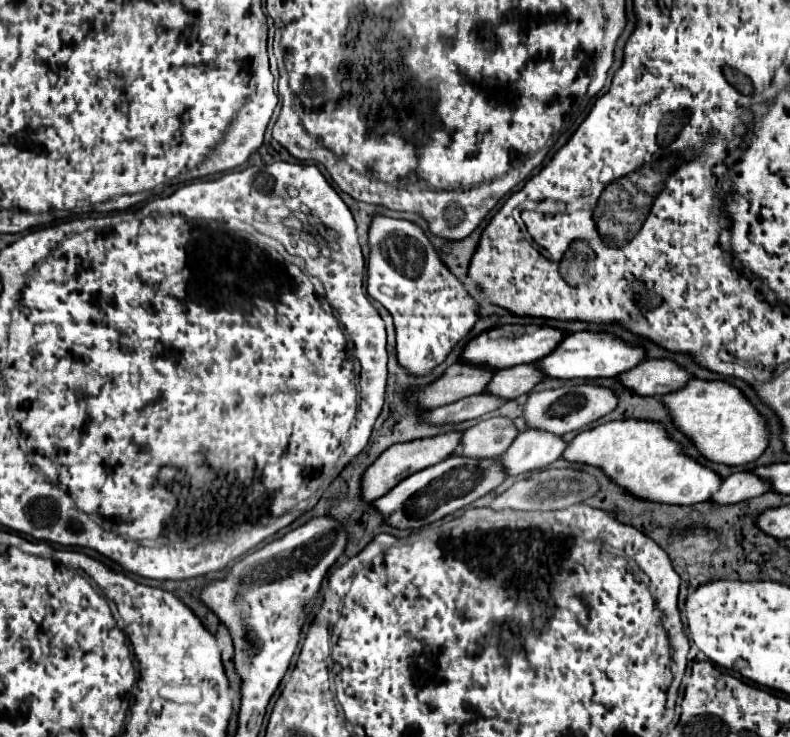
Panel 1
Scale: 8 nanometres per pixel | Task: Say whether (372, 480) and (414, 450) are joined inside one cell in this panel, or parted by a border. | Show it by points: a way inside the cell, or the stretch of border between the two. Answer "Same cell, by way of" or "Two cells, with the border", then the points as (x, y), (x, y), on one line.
Same cell, by way of (394, 467)

